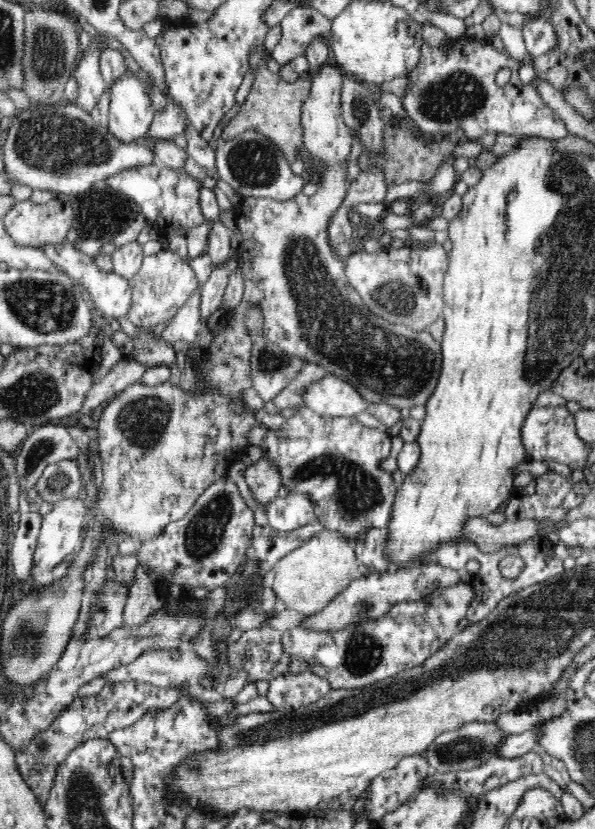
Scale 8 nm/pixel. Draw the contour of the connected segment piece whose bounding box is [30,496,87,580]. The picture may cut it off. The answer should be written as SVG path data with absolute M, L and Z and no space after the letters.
M82 496L68 498L54 504L54 509L43 516L38 535L38 542L33 554L33 565L30 579L34 580L42 572L51 572L60 564L69 560L72 555L82 546L82 526L86 520L87 508L84 506Z

